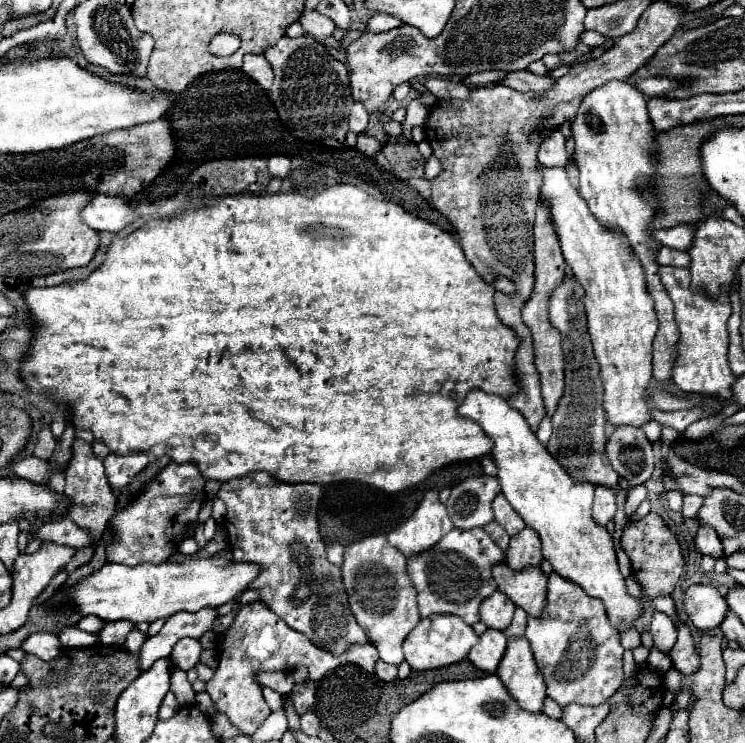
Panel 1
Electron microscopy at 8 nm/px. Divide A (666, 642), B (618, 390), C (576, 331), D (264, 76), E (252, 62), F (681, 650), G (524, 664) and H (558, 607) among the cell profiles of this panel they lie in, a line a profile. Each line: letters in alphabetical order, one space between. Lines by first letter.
A
B
C
D E
F
G
H

